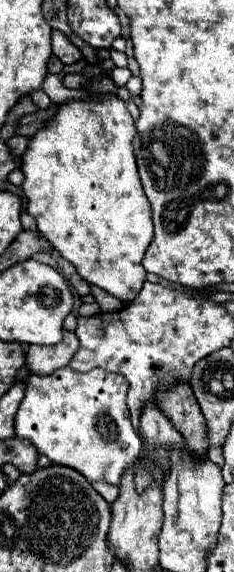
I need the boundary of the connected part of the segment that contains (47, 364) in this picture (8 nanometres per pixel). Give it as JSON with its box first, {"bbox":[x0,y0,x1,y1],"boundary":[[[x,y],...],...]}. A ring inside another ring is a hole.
{"bbox":[27,330,79,376],"boundary":[[[63,330],[63,340],[55,346],[29,346],[27,368],[37,376],[53,374],[57,368],[67,366],[79,348],[75,332]]]}

